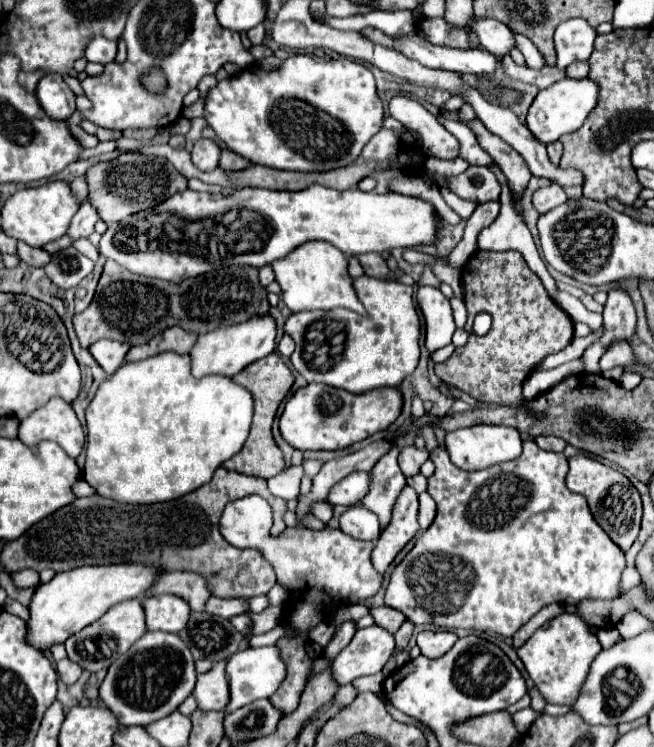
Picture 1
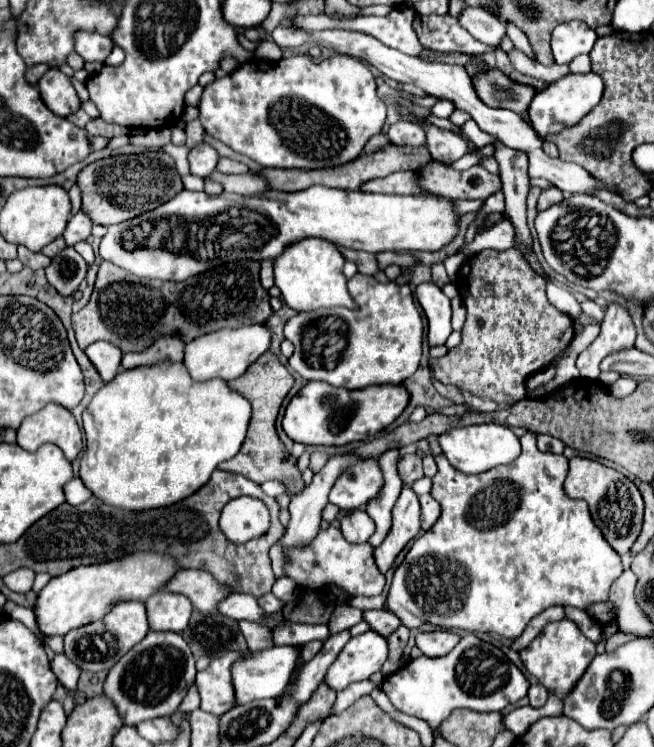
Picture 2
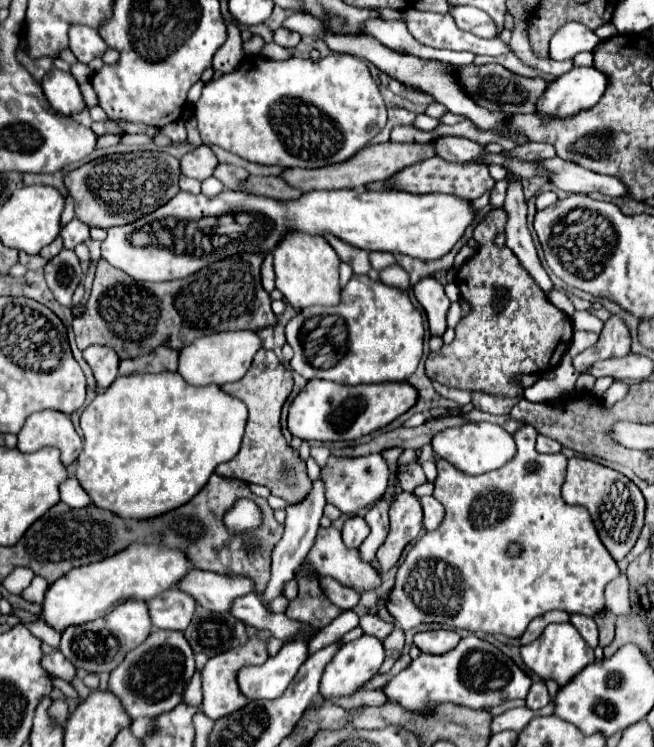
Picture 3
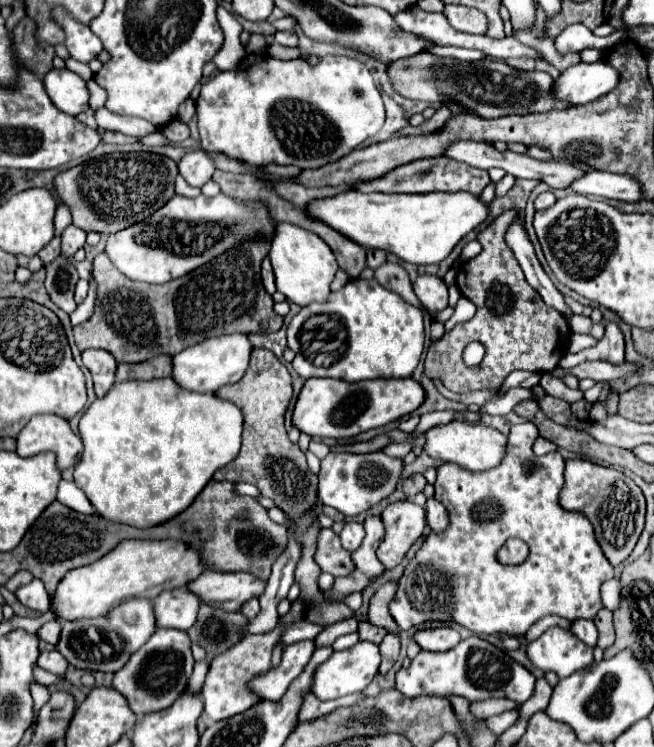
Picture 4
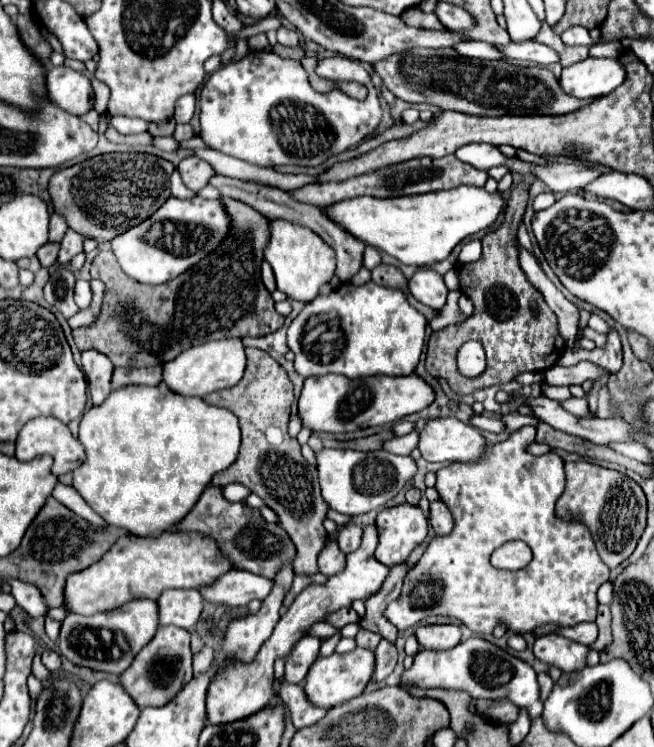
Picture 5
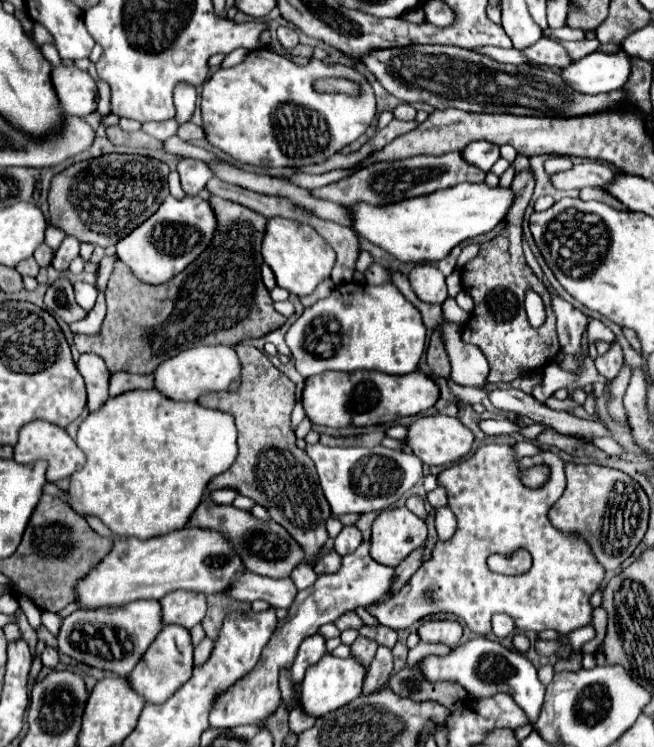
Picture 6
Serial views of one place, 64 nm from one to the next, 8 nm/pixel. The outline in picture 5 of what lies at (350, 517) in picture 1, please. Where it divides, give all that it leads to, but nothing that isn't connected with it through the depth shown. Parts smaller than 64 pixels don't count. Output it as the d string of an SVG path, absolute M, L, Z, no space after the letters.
M348 522L346 526L342 526L342 530L340 530L340 534L338 534L336 540L338 540L340 550L346 552L346 554L350 554L350 552L354 552L360 546L362 528L356 526L356 524L352 524L352 522Z

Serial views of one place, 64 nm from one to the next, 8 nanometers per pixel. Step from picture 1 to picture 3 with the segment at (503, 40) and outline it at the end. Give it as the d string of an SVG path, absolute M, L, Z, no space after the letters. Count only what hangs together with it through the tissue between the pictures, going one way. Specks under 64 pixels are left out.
M452 6L450 8L450 14L454 16L456 26L460 30L472 32L474 36L488 38L488 40L498 36L496 24L492 24L492 18L484 10L480 10L480 8L472 8L472 6Z

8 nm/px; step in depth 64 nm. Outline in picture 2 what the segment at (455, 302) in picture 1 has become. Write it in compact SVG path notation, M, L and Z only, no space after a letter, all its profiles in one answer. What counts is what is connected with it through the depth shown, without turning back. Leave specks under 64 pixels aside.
M456 296L456 298L452 298L452 328L462 330L464 320L466 320L466 308L462 304L462 298Z

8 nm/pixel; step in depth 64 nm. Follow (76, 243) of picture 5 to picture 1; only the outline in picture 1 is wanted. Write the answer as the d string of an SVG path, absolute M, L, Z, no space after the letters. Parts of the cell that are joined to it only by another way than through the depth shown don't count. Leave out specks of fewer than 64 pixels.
M86 198L80 206L80 210L74 214L72 218L72 224L70 224L70 230L68 234L78 240L78 238L84 238L84 236L90 236L94 232L94 224L98 222L98 214L96 214L96 208L92 208L90 200Z

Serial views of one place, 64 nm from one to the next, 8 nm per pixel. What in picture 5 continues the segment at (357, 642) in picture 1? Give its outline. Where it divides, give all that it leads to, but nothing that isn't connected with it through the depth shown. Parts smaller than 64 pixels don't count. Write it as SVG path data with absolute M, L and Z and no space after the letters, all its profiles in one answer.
M356 648L356 650L348 652L348 654L334 652L332 656L318 658L316 664L312 664L312 668L306 674L304 690L306 690L308 698L316 706L342 704L342 702L346 702L346 700L350 700L354 696L360 696L364 692L364 688L372 680L374 666L376 666L376 658L374 658L374 650L370 650L370 648Z

